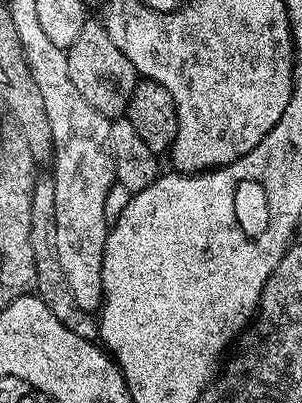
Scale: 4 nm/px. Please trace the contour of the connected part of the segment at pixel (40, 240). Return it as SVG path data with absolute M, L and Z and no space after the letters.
M38 178L33 184L33 200L31 201L31 249L35 261L37 285L35 294L37 298L79 337L90 341L96 340L99 335L99 323L90 312L79 309L71 288L67 285L67 277L63 277L63 269L59 269L59 257L55 249L55 189L52 178Z

